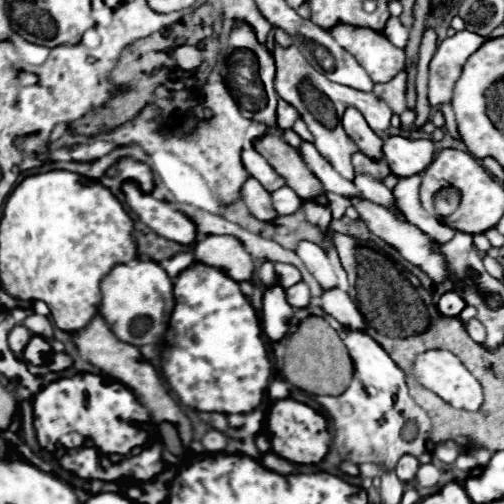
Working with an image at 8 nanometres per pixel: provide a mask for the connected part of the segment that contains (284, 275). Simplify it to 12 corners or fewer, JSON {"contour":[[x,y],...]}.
{"contour":[[275,263],[279,285],[289,289],[301,281],[299,269]]}

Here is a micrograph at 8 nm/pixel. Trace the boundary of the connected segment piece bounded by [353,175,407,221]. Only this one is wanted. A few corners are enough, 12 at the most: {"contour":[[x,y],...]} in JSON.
{"contour":[[357,175],[353,183],[361,197],[389,209],[401,221],[391,189],[369,175]]}

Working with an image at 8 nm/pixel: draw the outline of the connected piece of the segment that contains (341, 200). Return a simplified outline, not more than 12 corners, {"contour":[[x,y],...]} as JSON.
{"contour":[[327,193],[329,209],[333,219],[341,219],[349,201],[337,197],[335,193]]}

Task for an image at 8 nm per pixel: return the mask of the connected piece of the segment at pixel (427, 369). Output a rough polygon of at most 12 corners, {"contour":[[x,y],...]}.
{"contour":[[425,351],[411,375],[455,409],[483,405],[481,383],[451,351]]}

